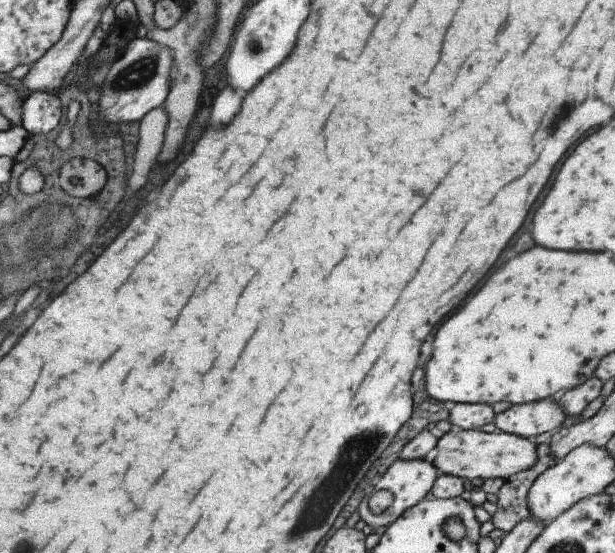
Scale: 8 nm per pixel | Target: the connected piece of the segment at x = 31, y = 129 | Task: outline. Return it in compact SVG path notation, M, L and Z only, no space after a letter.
M34 91L22 103L22 127L29 135L51 132L60 123L62 102L47 91Z

